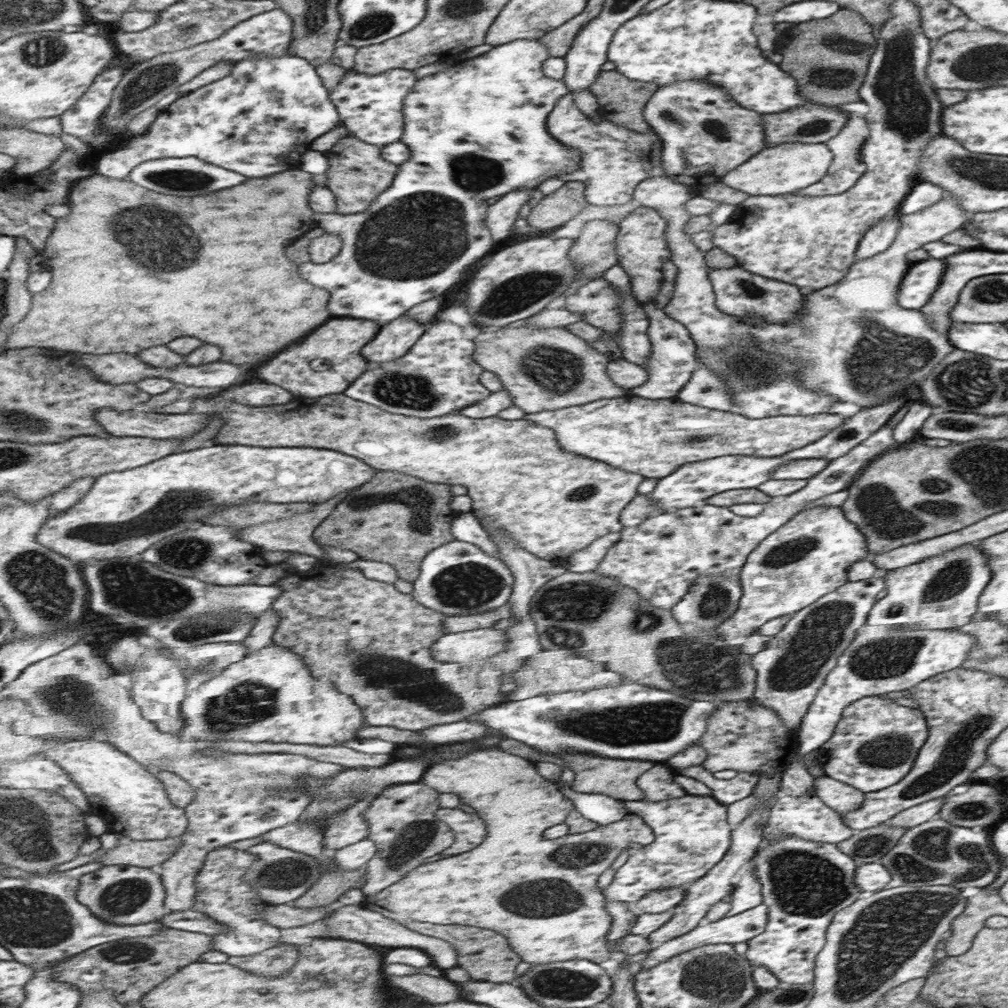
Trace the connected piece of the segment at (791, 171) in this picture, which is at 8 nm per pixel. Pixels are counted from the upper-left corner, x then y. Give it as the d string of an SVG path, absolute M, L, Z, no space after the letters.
M787 142L779 146L765 146L765 150L760 150L760 152L761 154L755 154L755 158L749 158L743 165L729 170L719 180L748 196L791 195L829 174L828 169L833 157L825 143Z

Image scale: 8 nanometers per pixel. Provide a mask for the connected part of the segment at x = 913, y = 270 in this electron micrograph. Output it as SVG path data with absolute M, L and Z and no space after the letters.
M923 260L909 264L898 287L896 302L906 310L918 312L933 297L939 280L943 276L945 264L941 260Z

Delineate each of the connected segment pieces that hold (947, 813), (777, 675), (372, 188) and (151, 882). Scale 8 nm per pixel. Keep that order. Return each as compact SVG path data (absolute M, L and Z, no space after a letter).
M970 782L968 790L963 794L945 798L938 812L939 819L953 826L987 826L997 822L1003 812L1001 794L984 783Z
M878 573L873 578L859 582L847 580L840 588L824 594L816 602L793 613L782 629L767 641L765 648L749 656L750 665L756 670L756 686L752 701L776 712L789 731L798 730L801 719L806 714L818 688L822 685L825 675L835 666L840 654L855 636L856 630L865 624L868 612L876 602L875 595L885 588L884 575L881 577L881 574Z
M349 134L339 140L331 152L326 152L330 161L329 170L326 172L327 187L336 196L337 213L350 215L363 212L375 200L375 197L391 184L399 168L396 164L383 160L380 157L380 149Z
M105 865L105 868L97 872L90 872L81 877L79 899L85 903L98 917L105 922L118 925L140 925L161 920L169 908L166 906L166 888L159 869L151 867L139 867L132 865Z

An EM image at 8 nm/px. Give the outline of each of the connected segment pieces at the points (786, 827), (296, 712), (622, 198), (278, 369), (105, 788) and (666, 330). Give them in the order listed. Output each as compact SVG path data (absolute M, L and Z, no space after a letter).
M813 792L809 796L780 796L777 802L768 809L765 823L768 832L776 836L790 834L801 840L836 845L851 837L853 833L853 830L842 821L840 814L831 807L825 806Z
M275 643L250 651L243 660L228 666L219 676L209 677L201 686L189 689L188 697L182 705L185 727L177 734L178 737L185 742L247 740L316 746L338 746L349 742L355 736L355 728L361 728L365 724L361 710L355 706L349 694L333 690L337 688L334 684L319 684L303 660L303 655Z
M569 94L563 95L561 98L559 98L559 100L557 100L555 106L549 111L549 114L546 116L546 122L549 134L551 134L554 139L557 139L557 142L559 142L559 144L565 143L568 147L571 147L572 150L575 149L580 154L580 166L578 166L578 168L576 168L574 172L556 174L556 176L550 176L550 178L557 177L558 179L561 179L563 183L569 181L582 182L584 184L584 199L588 202L588 204L594 204L595 206L609 206L626 203L628 200L632 199L632 194L633 192L635 192L636 186L639 185L641 181L644 181L646 178L651 178L652 176L661 176L664 174L664 168L662 167L661 160L662 140L655 131L651 130L651 128L649 128L648 131L639 134L638 132L632 131L631 129L621 127L615 122L609 121L607 118L604 118L603 116L599 118L598 121L594 121L576 107L575 102L573 102L572 95Z
M335 318L323 324L319 330L315 330L309 338L305 338L303 344L297 344L295 348L285 350L285 354L279 354L273 362L267 362L257 370L257 376L265 382L283 386L297 396L307 396L307 400L313 401L315 398L324 396L339 396L349 389L349 382L354 382L367 366L367 360L359 354L363 344L367 344L377 332L377 324L371 320L355 320L355 318Z
M94 738L75 741L62 740L60 743L53 743L51 748L45 747L45 758L53 760L72 776L72 780L82 785L94 811L107 821L107 828L111 828L111 832L121 833L133 840L165 840L165 838L184 836L188 832L189 819L186 809L173 804L164 782L153 772L147 770L145 765L141 765L117 746L100 738Z
M644 303L641 310L648 318L646 335L650 344L648 358L641 366L647 374L645 382L641 386L628 390L627 396L635 395L641 398L659 400L675 397L691 378L691 373L697 369L696 348L687 329L675 320L669 319L661 309L655 305Z

